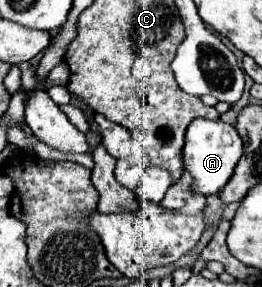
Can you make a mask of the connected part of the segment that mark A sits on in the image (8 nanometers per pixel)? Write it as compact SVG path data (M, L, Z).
M195 118L195 122L191 122L191 126L187 128L183 160L185 160L185 168L193 176L193 188L197 192L205 196L221 192L221 188L233 176L241 156L243 156L243 140L239 138L239 132L235 130L233 124L227 124L221 118L217 120Z

